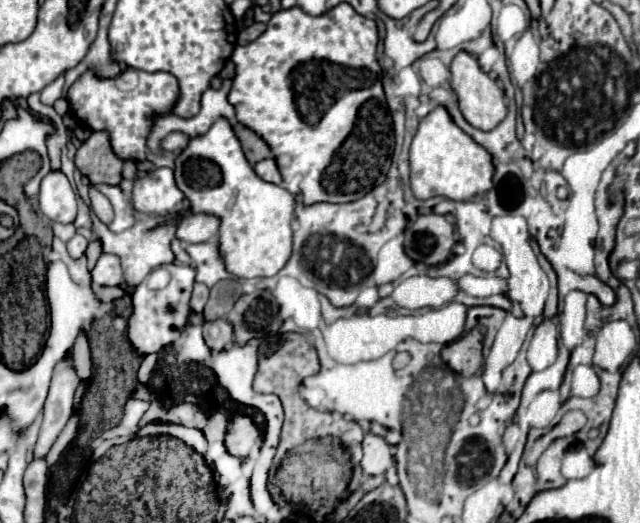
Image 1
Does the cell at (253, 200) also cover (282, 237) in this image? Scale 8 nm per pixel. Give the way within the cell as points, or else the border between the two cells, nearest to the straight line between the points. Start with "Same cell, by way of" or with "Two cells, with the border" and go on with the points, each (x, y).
Same cell, by way of (263, 227)

